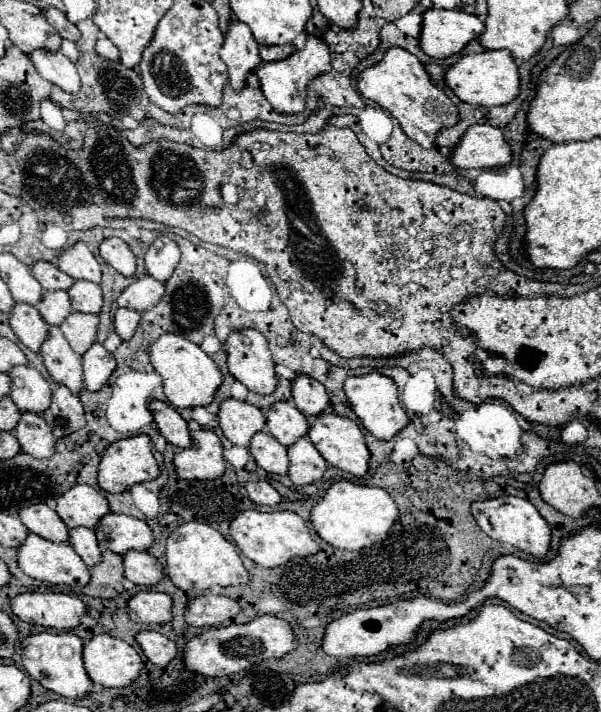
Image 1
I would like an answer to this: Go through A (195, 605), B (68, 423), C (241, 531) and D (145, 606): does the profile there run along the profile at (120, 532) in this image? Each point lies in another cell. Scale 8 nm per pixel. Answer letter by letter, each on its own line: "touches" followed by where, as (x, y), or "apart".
A: apart
B: apart
C: apart
D: apart

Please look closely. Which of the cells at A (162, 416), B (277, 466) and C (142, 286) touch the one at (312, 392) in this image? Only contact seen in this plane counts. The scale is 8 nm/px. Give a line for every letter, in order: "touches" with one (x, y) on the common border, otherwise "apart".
A: apart
B: apart
C: apart

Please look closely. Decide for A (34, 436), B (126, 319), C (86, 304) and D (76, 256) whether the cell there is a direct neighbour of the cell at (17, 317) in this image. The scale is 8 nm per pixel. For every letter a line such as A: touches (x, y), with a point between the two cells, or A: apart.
A: apart
B: apart
C: apart
D: apart

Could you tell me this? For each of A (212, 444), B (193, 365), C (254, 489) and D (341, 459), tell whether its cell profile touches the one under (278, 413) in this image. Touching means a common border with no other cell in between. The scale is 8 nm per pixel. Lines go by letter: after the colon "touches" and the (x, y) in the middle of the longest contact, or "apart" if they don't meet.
A: apart
B: apart
C: apart
D: touches (308, 427)

